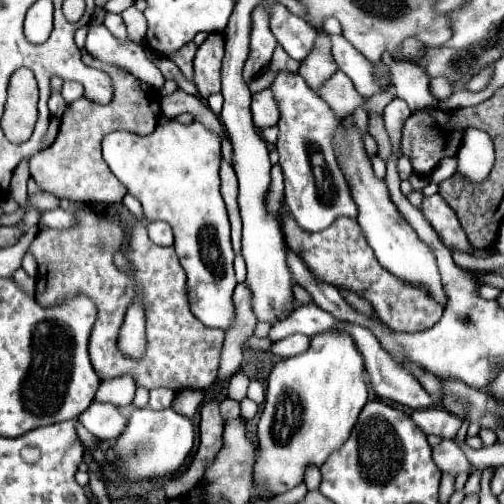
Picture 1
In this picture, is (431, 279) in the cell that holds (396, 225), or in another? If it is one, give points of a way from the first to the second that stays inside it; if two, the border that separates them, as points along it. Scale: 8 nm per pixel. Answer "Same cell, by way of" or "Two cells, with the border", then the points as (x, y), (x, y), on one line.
Same cell, by way of (407, 252)

